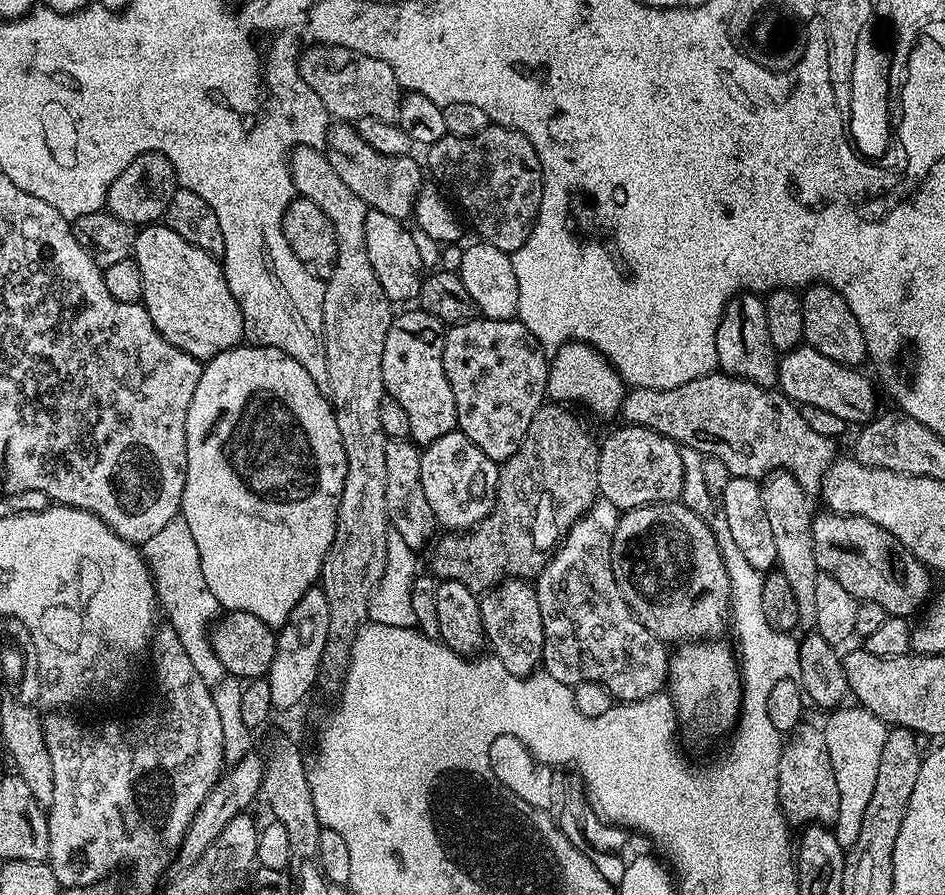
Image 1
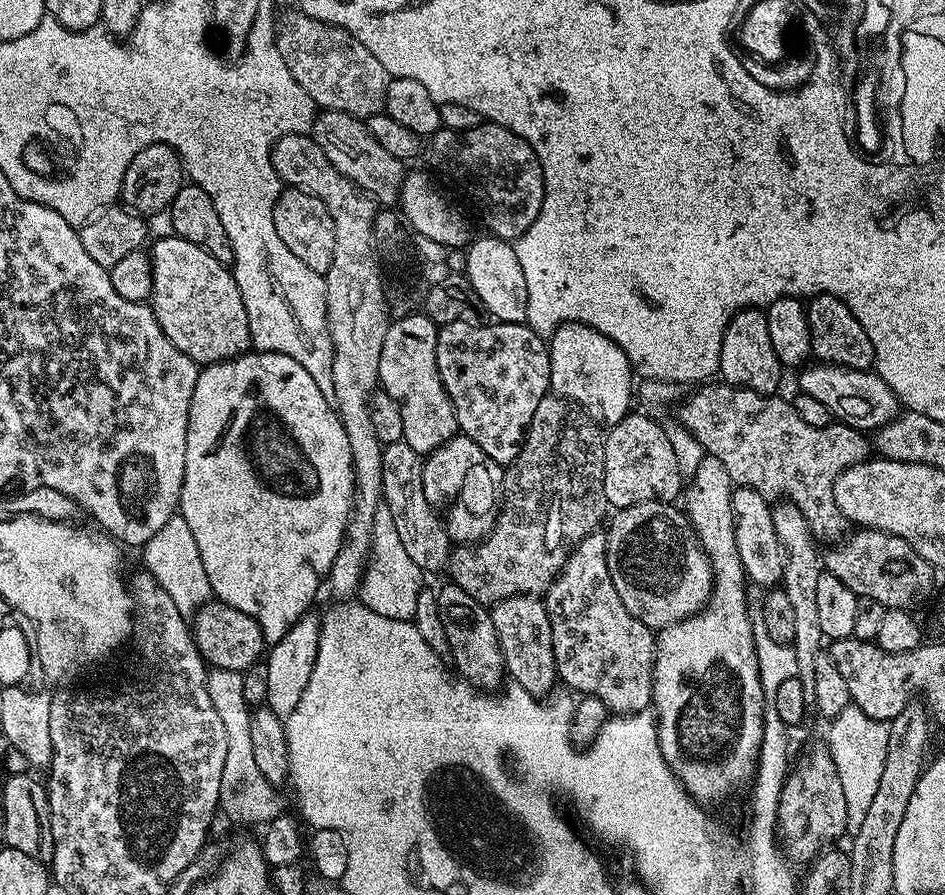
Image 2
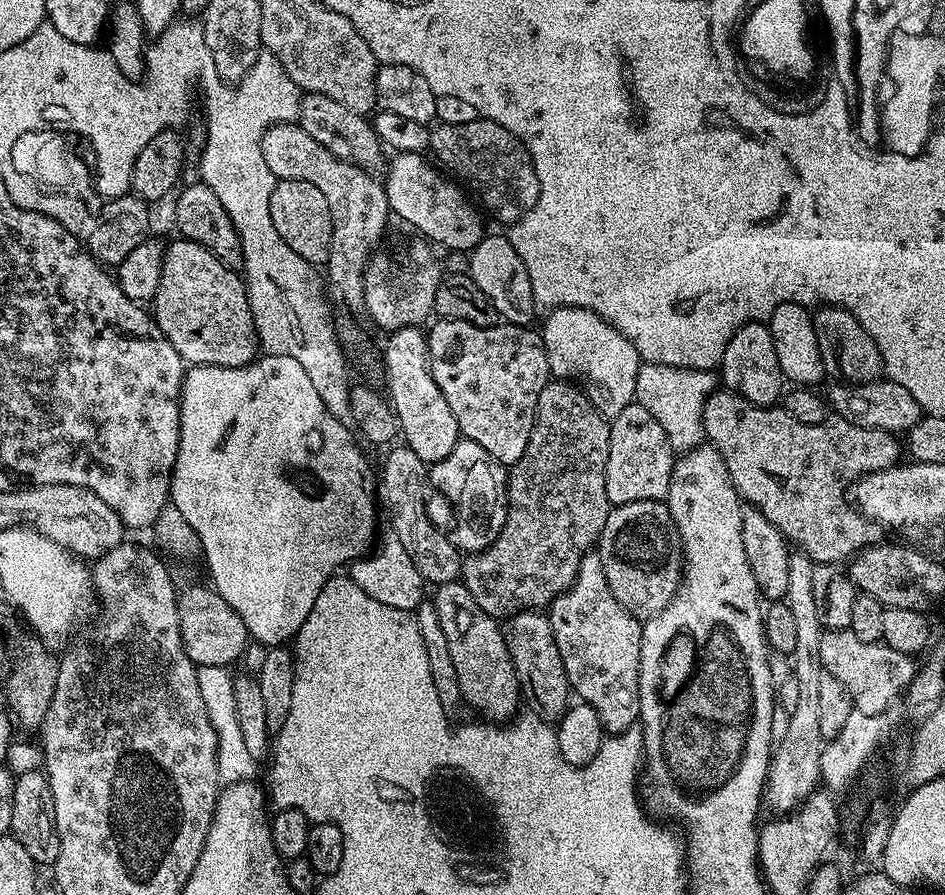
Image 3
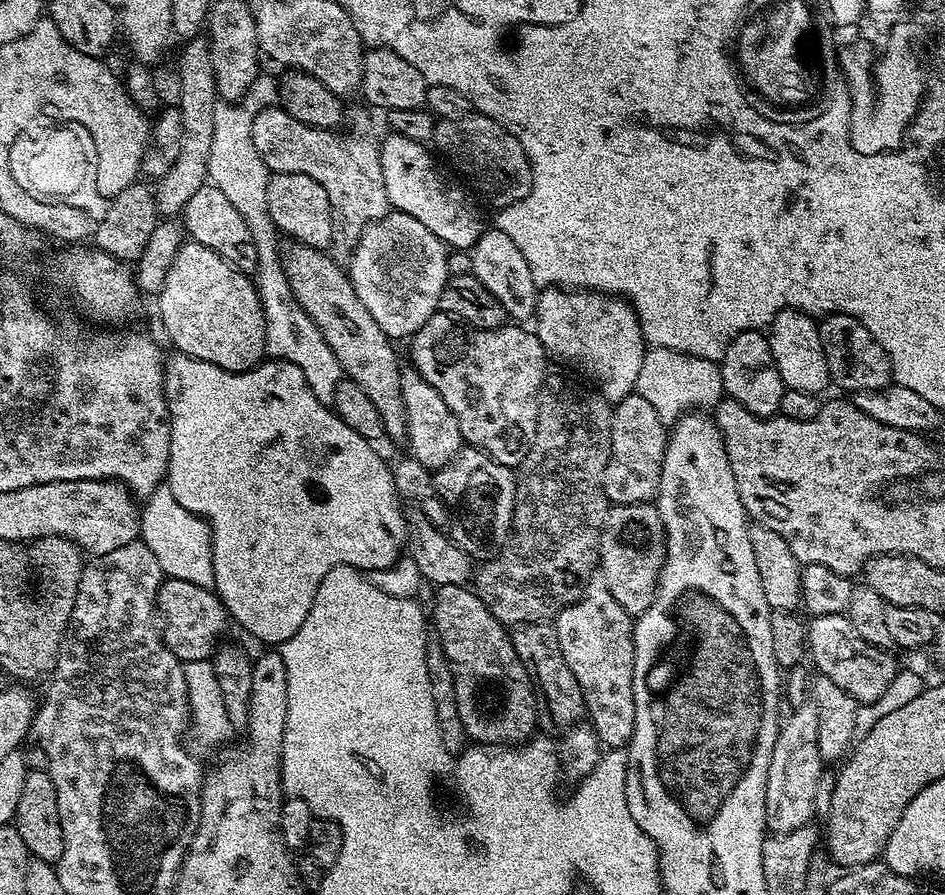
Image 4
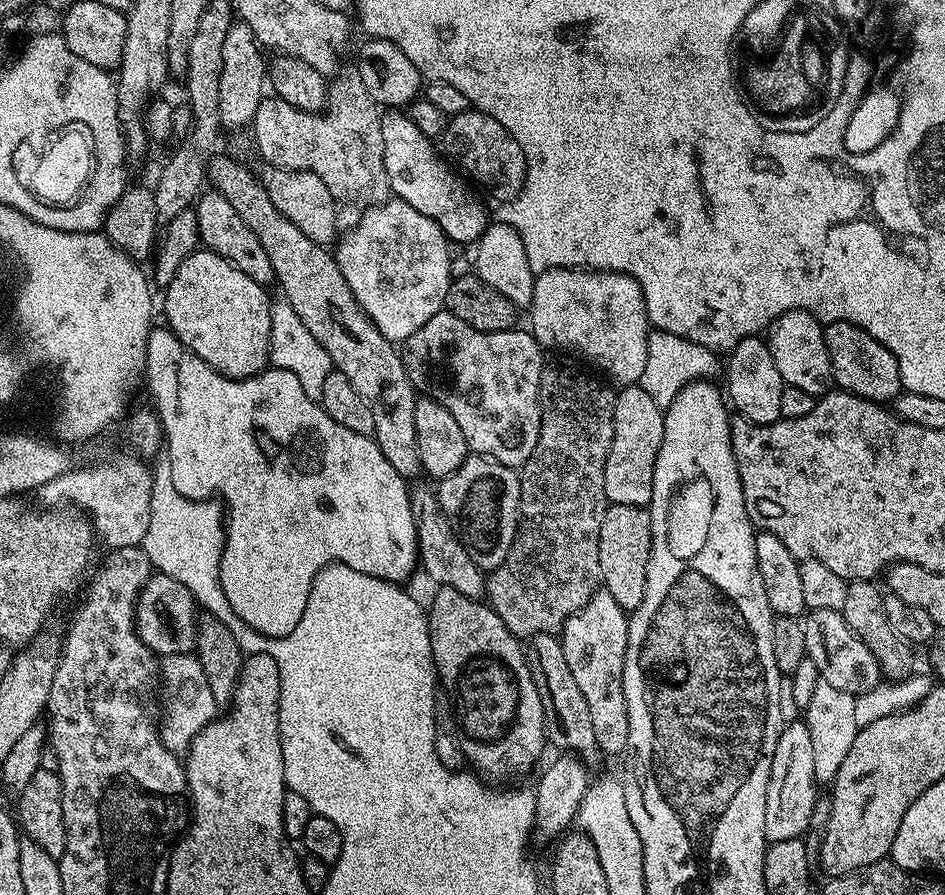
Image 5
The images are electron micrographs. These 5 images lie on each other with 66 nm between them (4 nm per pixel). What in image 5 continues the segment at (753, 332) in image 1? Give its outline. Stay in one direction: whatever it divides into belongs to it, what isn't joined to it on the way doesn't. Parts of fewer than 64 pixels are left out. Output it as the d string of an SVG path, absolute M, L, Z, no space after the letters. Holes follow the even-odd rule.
M759 335L742 338L742 342L727 353L722 380L728 383L726 396L731 407L735 411L737 408L743 419L752 424L773 424L782 419L782 390L786 385L782 374L778 374L778 366L774 366L774 354L770 354L767 339Z

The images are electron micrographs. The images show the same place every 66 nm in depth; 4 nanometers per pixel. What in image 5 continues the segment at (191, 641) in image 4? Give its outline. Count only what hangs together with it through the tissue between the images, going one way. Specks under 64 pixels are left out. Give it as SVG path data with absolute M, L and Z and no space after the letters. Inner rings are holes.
M153 571L140 591L136 600L136 633L142 642L157 657L184 656L196 646L196 629L198 627L198 605L195 598L178 582L178 578L170 578L166 574Z

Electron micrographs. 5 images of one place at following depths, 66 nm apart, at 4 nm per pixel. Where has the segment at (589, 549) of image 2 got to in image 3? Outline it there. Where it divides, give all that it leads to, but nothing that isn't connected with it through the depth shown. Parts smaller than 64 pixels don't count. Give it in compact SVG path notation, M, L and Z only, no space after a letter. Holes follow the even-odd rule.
M590 550L582 558L576 580L564 593L550 605L546 612L558 642L558 654L562 654L562 666L566 666L568 687L576 692L581 701L590 706L604 723L608 734L624 732L633 727L640 718L640 655L642 654L642 624L631 612L627 612L614 598L610 582L602 570L602 558L599 551Z

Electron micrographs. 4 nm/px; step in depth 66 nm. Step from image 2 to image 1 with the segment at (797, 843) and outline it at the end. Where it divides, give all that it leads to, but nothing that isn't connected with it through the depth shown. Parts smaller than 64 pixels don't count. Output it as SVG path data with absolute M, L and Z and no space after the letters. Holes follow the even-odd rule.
M801 723L791 733L790 739L780 752L778 762L778 794L784 819L792 826L835 825L838 818L838 781L834 779L832 755L830 750L826 750L823 727Z

